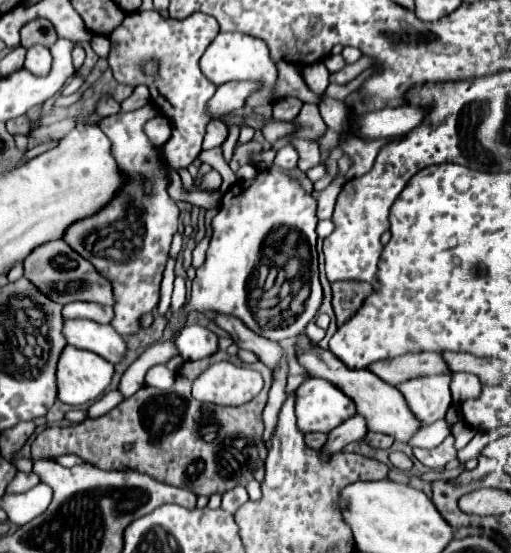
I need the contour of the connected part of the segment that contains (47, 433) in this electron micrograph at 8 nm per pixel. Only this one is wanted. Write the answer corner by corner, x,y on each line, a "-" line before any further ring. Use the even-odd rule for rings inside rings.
212,355
202,361
184,361
176,371
174,385
166,391
146,385
102,417
86,419
70,427
46,427
32,443
32,461
56,461
56,457
72,453
104,471
136,469
158,481
186,487
196,495
208,497
212,493
226,493
236,485
248,485
254,479
256,467
266,461
262,409
268,401
272,373
262,363
254,363
254,369
260,371
264,379
262,391
240,407
218,407
200,403
190,395
194,379
212,363
-
124,443
132,443
130,453
124,451

